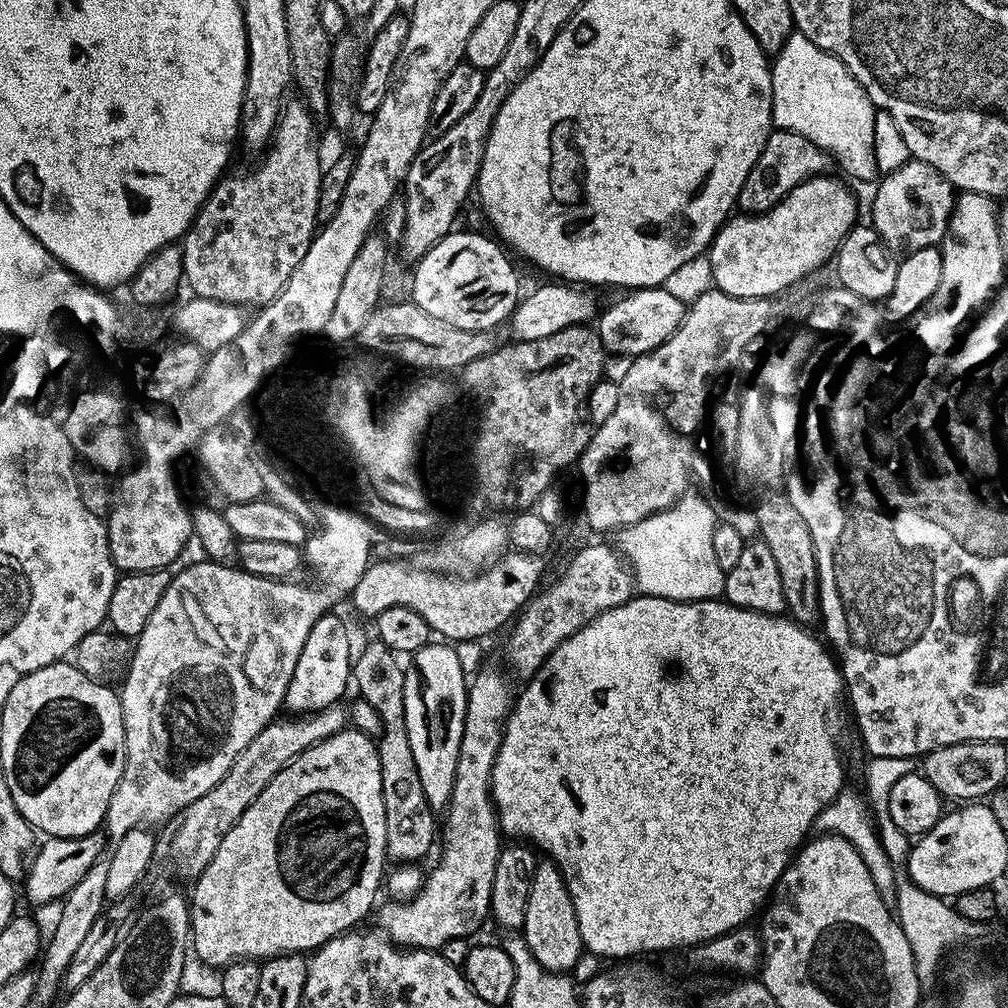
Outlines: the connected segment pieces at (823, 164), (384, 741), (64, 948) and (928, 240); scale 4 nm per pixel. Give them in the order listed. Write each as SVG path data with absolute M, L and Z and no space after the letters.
M775 129L769 132L762 146L762 154L758 154L758 162L750 166L750 174L746 174L746 182L742 182L742 190L736 199L736 208L744 214L765 212L781 200L794 186L802 183L813 174L824 174L829 171L829 153L818 147L810 138L792 133L786 129Z
M402 718L383 721L378 743L378 758L382 770L382 802L386 806L387 859L397 865L415 865L438 840L438 820L432 817L428 796L424 793L421 765L414 762L410 738L406 738L406 722Z
M101 857L83 875L81 882L78 882L77 886L74 886L74 890L68 892L67 896L65 896L60 906L62 908L52 932L50 942L48 944L47 941L38 966L37 985L33 996L33 1003L36 1006L44 1006L50 1003L56 994L57 988L59 990L61 987L70 960L74 957L83 939L86 938L87 931L103 915L106 906L106 903L104 904L106 892L111 880L108 857Z
M909 159L907 163L894 169L888 177L884 176L875 185L876 197L872 200L870 223L880 235L881 244L889 250L935 248L948 231L954 189L945 176L934 170L934 166L914 159Z

